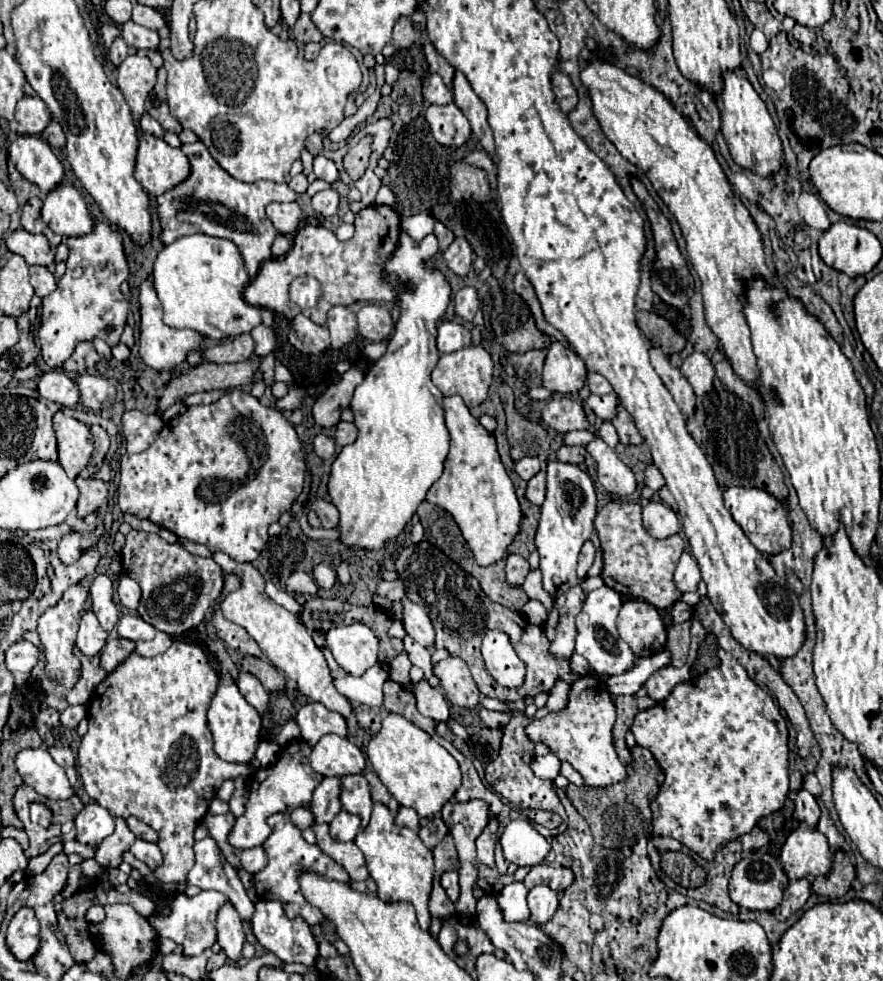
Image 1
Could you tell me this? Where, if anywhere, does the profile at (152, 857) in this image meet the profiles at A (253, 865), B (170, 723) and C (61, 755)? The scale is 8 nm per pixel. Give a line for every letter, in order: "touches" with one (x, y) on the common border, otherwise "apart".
A: apart
B: touches (161, 854)
C: apart

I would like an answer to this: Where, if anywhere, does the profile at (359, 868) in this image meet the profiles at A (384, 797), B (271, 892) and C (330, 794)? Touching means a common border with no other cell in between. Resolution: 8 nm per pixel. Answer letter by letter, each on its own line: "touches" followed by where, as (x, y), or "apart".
A: apart
B: touches (334, 861)
C: touches (321, 823)

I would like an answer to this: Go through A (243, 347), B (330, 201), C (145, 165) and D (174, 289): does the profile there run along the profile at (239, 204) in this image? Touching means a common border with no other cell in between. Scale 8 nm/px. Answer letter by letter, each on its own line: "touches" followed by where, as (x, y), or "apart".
A: apart
B: apart
C: touches (184, 178)
D: touches (218, 237)

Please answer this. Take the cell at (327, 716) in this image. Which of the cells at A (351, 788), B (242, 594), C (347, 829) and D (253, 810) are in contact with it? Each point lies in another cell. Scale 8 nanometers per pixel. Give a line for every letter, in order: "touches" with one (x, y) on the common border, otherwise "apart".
A: apart
B: touches (328, 708)
C: apart
D: touches (306, 742)

